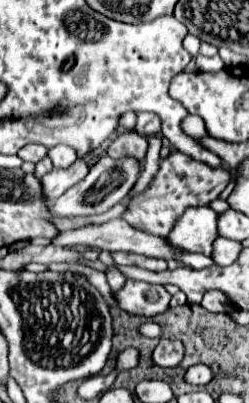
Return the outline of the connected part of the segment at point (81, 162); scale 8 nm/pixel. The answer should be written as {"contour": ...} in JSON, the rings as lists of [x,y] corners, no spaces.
{"contour":[[[77,159],[67,169],[53,169],[53,171],[49,171],[41,179],[43,193],[45,193],[47,201],[55,201],[57,197],[61,197],[69,187],[73,187],[77,181],[81,181],[87,171],[89,171],[89,165],[87,165],[85,159]]]}

